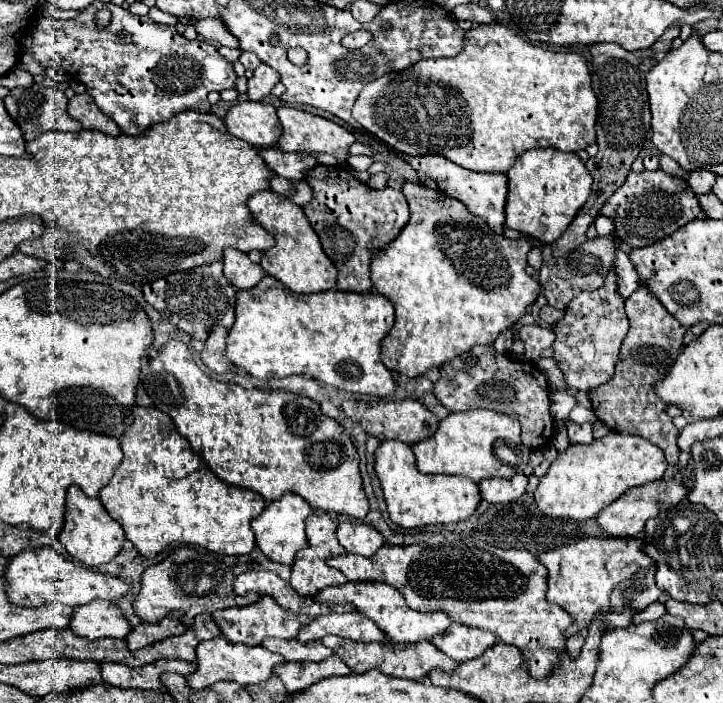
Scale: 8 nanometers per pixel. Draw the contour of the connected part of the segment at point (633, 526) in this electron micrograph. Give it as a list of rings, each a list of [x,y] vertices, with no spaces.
[[[651,481],[639,487],[633,487],[629,491],[625,491],[625,495],[621,495],[617,501],[609,503],[609,507],[603,507],[599,511],[599,515],[595,517],[599,527],[607,533],[607,535],[621,535],[621,537],[635,537],[643,531],[647,519],[657,517],[659,509],[669,509],[675,507],[683,497],[687,495],[687,487],[677,483],[677,481]]]

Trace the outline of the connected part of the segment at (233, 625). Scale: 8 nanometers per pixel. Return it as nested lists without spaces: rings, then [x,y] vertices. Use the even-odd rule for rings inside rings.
[[[269,595],[259,597],[259,601],[253,603],[253,605],[249,605],[249,607],[231,607],[231,609],[225,609],[225,611],[215,611],[213,613],[213,619],[217,619],[217,625],[221,627],[221,633],[229,641],[245,643],[249,647],[259,645],[265,637],[295,639],[297,637],[297,631],[311,621],[311,617],[307,617],[307,615],[295,615],[291,611],[281,609]]]

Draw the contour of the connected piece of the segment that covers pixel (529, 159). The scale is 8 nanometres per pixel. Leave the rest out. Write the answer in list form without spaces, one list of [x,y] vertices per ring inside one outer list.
[[[533,149],[517,157],[517,163],[507,171],[507,207],[505,225],[527,233],[543,243],[553,243],[573,221],[591,193],[591,175],[577,153],[557,149]]]

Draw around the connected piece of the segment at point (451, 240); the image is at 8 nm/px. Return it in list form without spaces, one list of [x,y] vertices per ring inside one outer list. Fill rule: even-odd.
[[[405,181],[401,191],[407,197],[411,219],[393,243],[373,253],[371,281],[373,289],[395,305],[395,323],[381,341],[381,359],[387,369],[417,377],[431,367],[441,367],[465,355],[473,345],[493,343],[497,335],[513,327],[537,299],[539,283],[525,273],[527,253],[531,251],[527,241],[513,241],[497,235],[487,225],[473,225],[467,221],[469,215],[465,207],[457,199],[447,199],[447,195],[437,189]]]

